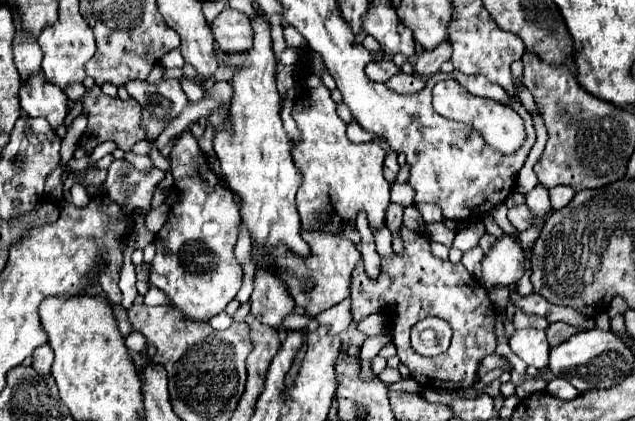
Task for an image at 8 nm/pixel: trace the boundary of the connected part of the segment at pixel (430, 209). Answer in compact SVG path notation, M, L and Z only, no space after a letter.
M419 203L416 207L425 224L441 222L443 220L441 209L433 203Z

